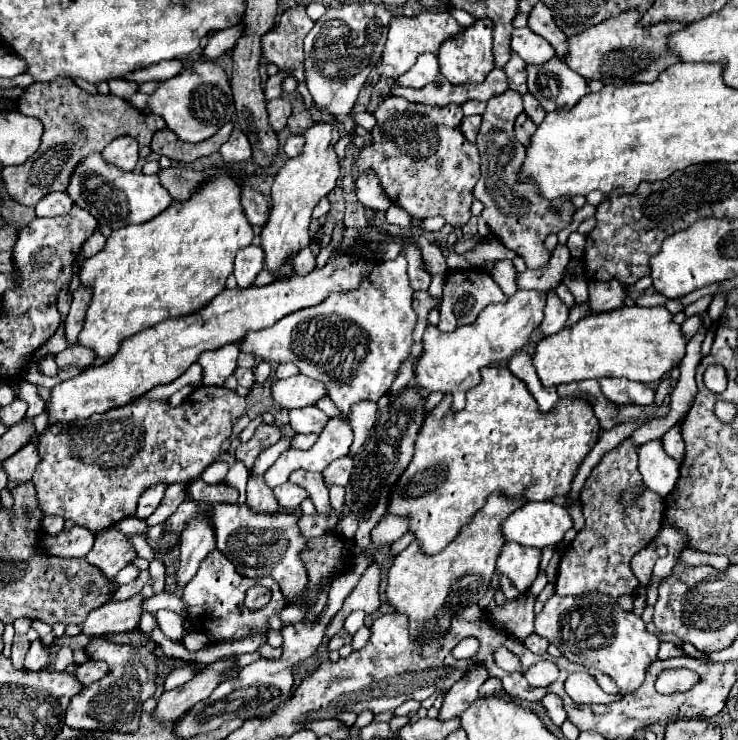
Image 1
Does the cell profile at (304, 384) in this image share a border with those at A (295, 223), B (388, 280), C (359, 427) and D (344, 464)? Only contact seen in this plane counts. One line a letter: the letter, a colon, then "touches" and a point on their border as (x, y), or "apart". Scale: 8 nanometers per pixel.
A: apart
B: touches (318, 380)
C: apart
D: apart

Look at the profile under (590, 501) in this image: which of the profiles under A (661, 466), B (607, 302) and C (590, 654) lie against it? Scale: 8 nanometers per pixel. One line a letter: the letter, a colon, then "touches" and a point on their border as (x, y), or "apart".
A: touches (642, 477)
B: apart
C: touches (586, 593)

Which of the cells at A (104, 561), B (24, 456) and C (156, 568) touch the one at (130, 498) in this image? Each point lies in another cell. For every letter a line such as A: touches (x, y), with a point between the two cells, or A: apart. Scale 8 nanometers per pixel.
A: touches (105, 529)
B: touches (38, 463)
C: apart

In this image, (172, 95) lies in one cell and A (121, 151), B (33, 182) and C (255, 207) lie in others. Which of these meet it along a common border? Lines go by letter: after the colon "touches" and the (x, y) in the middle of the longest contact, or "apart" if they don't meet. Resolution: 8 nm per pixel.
A: apart
B: touches (158, 116)
C: apart

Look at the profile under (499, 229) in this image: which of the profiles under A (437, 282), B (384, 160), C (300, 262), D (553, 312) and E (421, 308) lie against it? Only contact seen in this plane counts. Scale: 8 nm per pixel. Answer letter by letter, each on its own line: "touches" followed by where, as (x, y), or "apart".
A: apart
B: touches (479, 169)
C: apart
D: apart
E: apart

